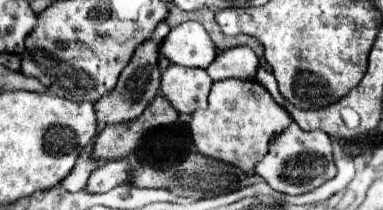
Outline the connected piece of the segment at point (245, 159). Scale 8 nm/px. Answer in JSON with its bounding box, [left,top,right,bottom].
[190,77,290,173]

